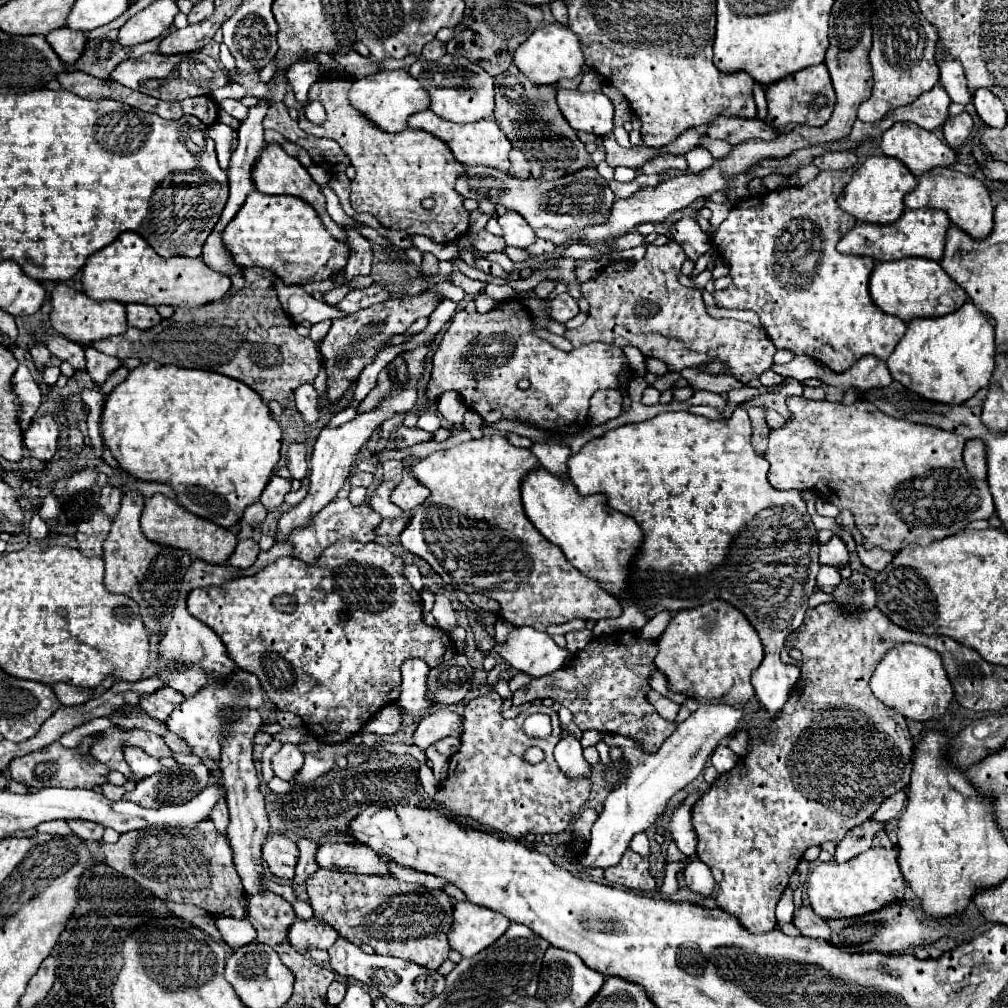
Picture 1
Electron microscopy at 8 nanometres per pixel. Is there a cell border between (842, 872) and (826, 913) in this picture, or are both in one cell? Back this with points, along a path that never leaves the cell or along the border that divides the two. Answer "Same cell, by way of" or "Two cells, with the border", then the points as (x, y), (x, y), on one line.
Same cell, by way of (823, 901)

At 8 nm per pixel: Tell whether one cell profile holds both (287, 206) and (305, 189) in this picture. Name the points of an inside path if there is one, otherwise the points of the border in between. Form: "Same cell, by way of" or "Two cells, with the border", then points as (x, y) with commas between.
Two cells, with the border (256, 188), (261, 193), (267, 195), (290, 195), (303, 199), (316, 211), (325, 229), (335, 239), (346, 242)

